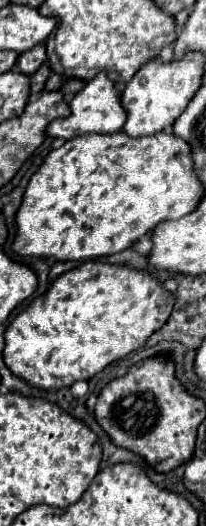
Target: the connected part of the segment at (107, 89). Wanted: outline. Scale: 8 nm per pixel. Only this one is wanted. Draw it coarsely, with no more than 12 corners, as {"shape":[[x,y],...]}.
{"shape":[[106,75],[88,81],[72,113],[48,125],[52,137],[116,133],[120,89]]}

